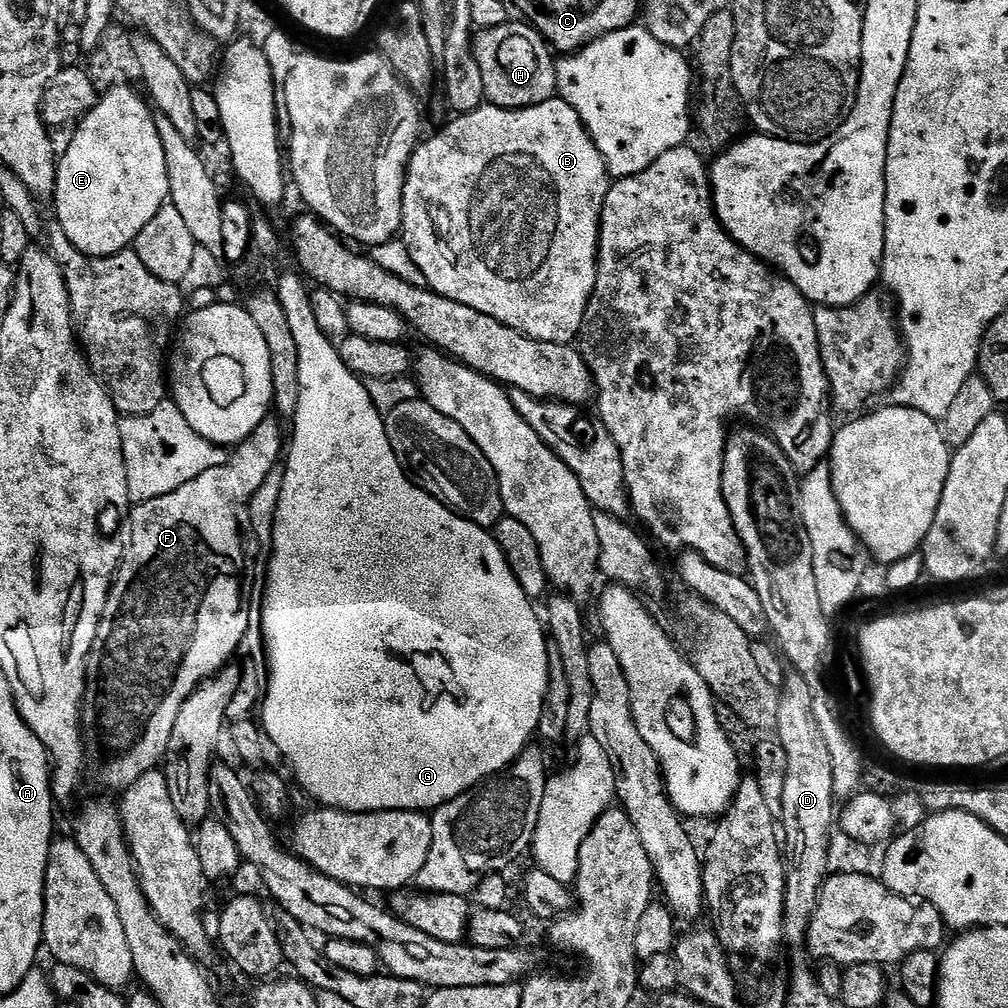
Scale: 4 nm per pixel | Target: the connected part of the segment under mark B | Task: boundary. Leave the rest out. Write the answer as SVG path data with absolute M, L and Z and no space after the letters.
M559 98L547 100L538 106L518 109L498 108L495 104L485 103L472 112L465 112L452 119L456 120L449 119L443 125L445 128L434 133L428 141L425 139L417 143L408 163L408 173L404 176L402 226L399 235L406 250L410 250L410 258L418 262L418 270L422 270L425 285L438 295L454 302L462 302L462 306L470 306L470 310L478 310L478 314L490 314L490 318L510 326L510 330L518 330L531 340L541 340L544 344L572 344L580 335L582 318L586 314L586 306L590 302L596 281L600 211L610 187L608 163L604 161L598 146L594 146L574 106Z

